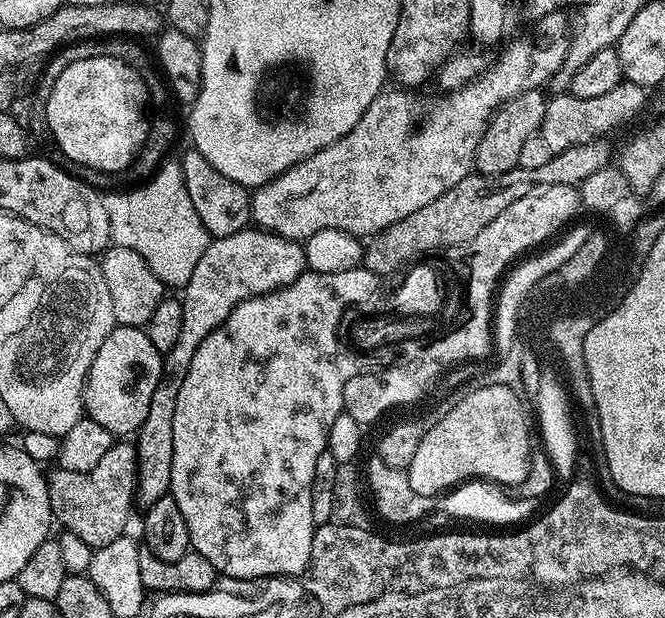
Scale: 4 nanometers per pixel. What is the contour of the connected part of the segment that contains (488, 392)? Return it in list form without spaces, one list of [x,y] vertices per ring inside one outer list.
[[[485,382],[463,393],[461,401],[440,422],[434,424],[418,442],[418,451],[406,470],[410,487],[417,494],[435,497],[441,490],[451,490],[458,482],[473,478],[489,482],[517,482],[526,478],[529,467],[528,416],[520,409],[520,396],[506,385],[488,385]]]

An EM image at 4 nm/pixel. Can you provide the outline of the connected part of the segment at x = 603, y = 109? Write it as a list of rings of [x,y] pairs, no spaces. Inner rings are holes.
[[[622,82],[598,98],[578,98],[571,94],[556,94],[548,101],[544,121],[538,135],[546,138],[550,150],[555,154],[570,146],[590,144],[604,138],[607,132],[628,124],[644,108],[646,90],[637,84]]]

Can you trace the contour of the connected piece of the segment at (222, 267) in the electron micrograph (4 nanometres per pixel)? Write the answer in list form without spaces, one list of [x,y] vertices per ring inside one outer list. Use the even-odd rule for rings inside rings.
[[[249,226],[238,234],[215,237],[209,243],[206,254],[198,258],[198,266],[194,266],[190,282],[182,289],[182,330],[178,343],[174,345],[174,350],[163,353],[164,369],[158,386],[154,386],[146,422],[142,422],[139,432],[134,436],[137,454],[135,499],[141,505],[158,502],[158,498],[169,495],[172,487],[170,470],[174,470],[174,406],[198,346],[202,346],[205,338],[215,328],[222,326],[226,318],[230,318],[234,306],[246,302],[252,296],[265,296],[267,292],[285,288],[305,271],[304,244],[301,241],[275,236],[273,232],[255,226]]]

